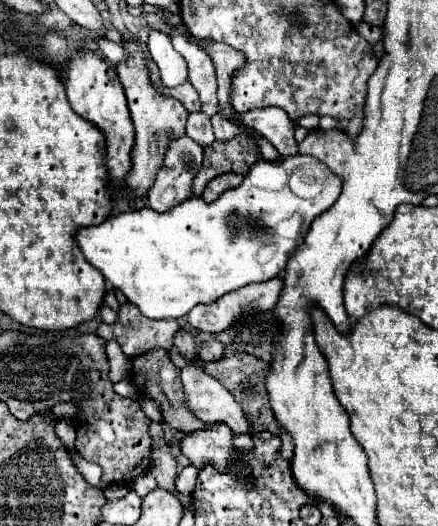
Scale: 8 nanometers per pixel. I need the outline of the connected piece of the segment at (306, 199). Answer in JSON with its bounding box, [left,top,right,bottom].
[74,154,340,318]

